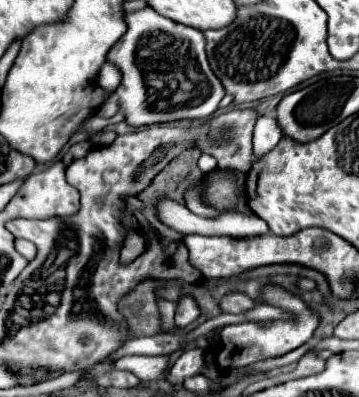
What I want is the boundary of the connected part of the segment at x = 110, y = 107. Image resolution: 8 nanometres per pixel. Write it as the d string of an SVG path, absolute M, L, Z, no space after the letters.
M115 94L99 108L99 112L97 112L97 116L105 116L105 118L111 118L111 116L115 116L119 112L119 102L117 102L117 98L115 98Z

